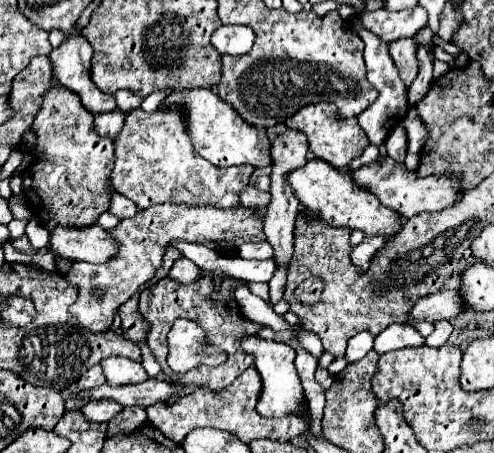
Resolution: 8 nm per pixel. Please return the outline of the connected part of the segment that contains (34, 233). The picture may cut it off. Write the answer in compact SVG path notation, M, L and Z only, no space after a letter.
M30 218L28 226L26 226L26 236L30 238L30 244L34 250L50 246L50 232L38 218Z

